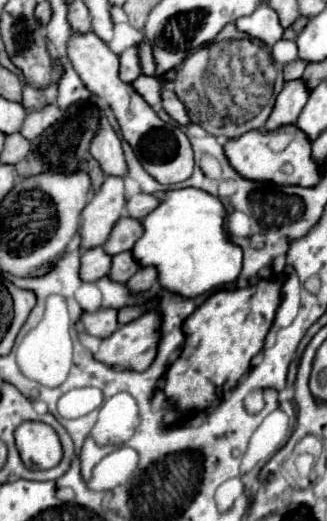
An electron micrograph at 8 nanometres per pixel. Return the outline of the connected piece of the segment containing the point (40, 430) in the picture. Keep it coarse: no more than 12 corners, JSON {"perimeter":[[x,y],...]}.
{"perimeter":[[24,421],[16,447],[28,469],[62,459],[56,431]]}

